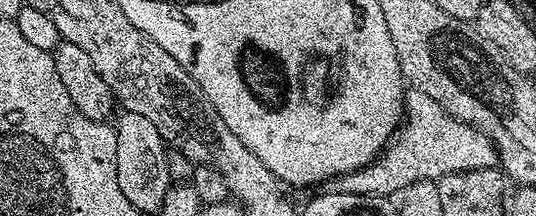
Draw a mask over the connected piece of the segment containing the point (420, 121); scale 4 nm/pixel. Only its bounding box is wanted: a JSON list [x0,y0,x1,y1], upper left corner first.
[321,90,496,197]

